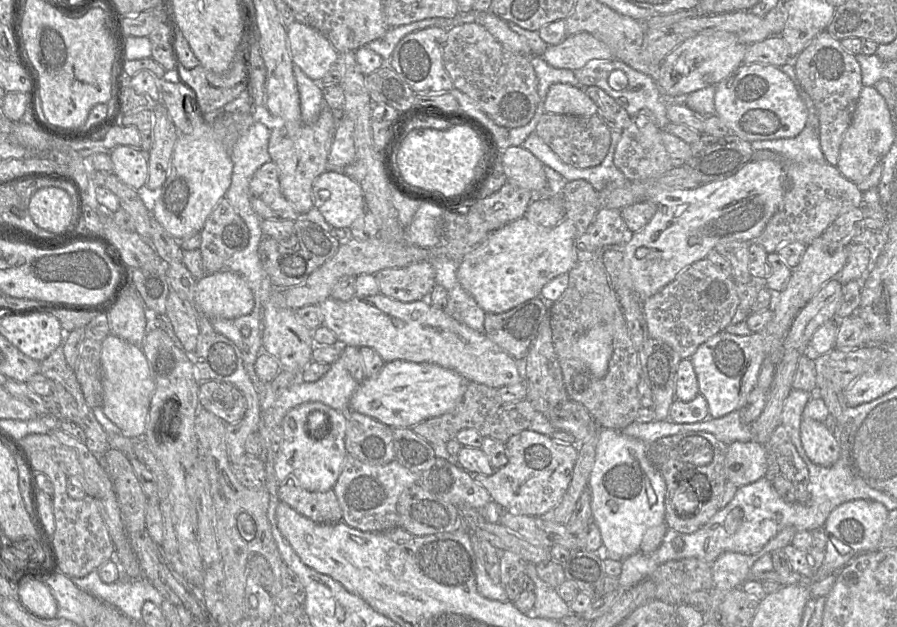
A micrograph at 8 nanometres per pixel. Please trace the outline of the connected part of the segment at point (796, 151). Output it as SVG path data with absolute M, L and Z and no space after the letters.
M807 124L802 132L793 138L779 138L752 141L754 151L769 150L776 152L783 160L825 163L818 132Z

